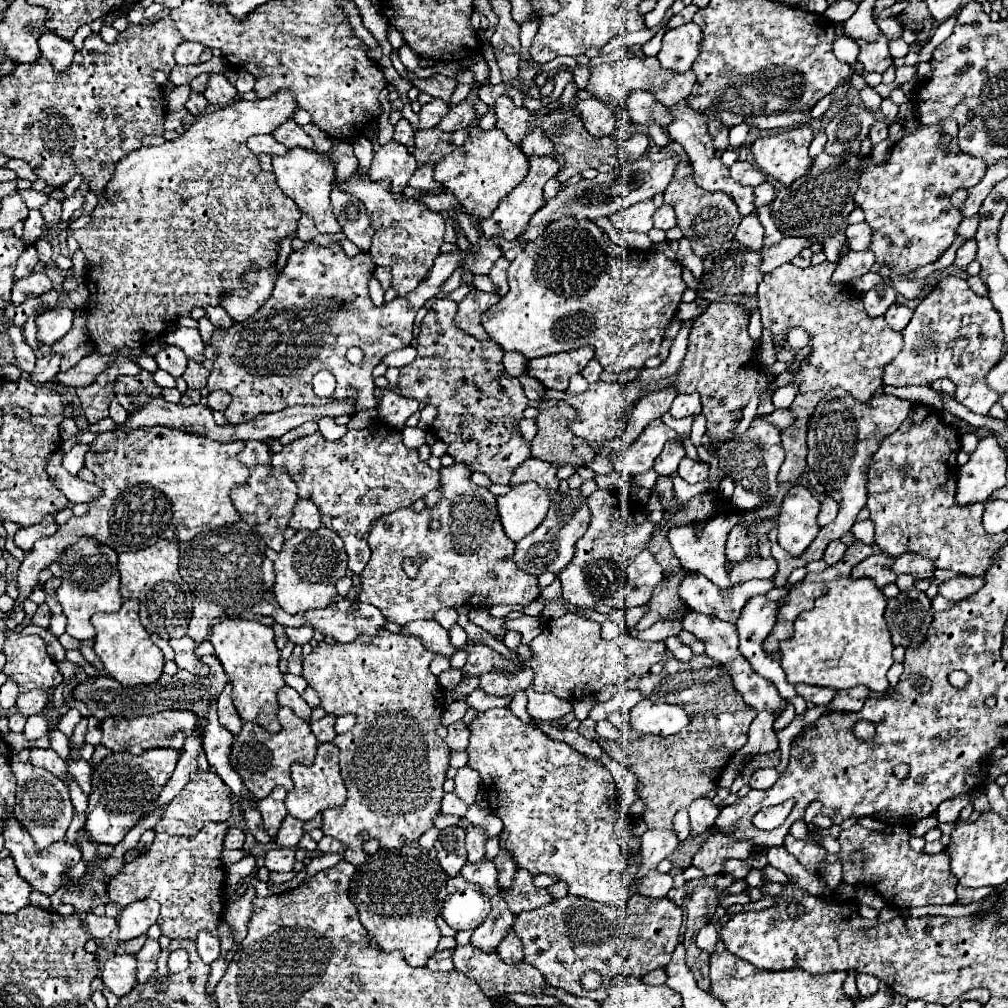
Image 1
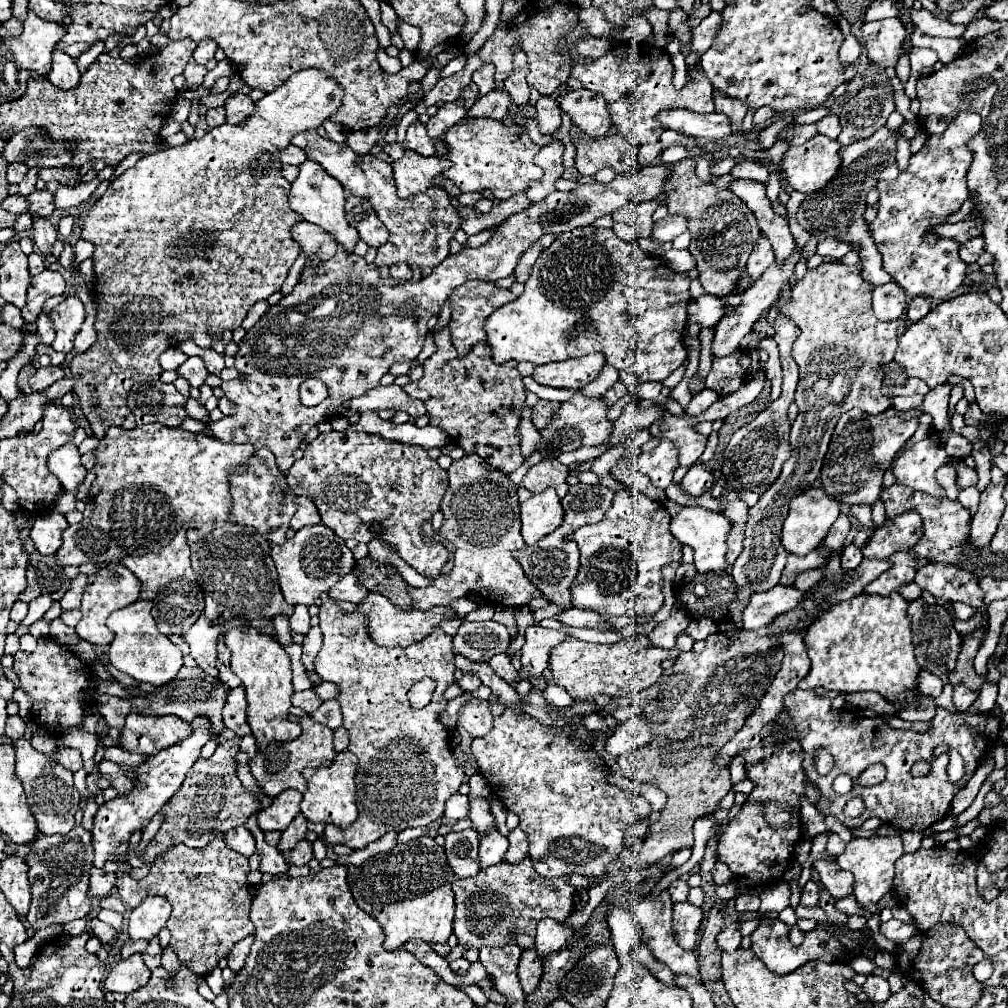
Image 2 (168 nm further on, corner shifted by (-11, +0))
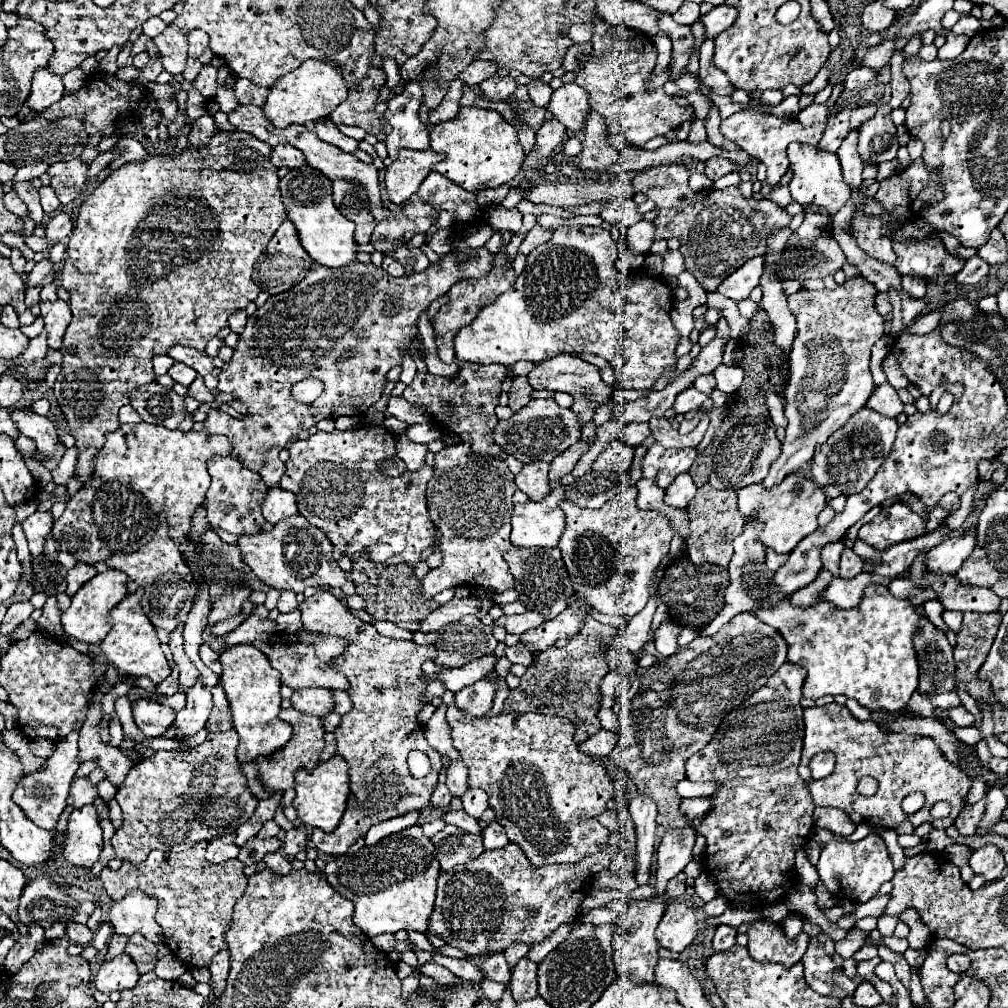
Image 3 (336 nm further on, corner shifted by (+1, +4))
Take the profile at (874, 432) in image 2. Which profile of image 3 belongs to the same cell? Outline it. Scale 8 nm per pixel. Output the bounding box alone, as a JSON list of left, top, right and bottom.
[811,408,897,498]

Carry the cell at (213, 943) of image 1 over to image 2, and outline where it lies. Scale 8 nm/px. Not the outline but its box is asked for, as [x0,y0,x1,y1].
[207,968,223,996]

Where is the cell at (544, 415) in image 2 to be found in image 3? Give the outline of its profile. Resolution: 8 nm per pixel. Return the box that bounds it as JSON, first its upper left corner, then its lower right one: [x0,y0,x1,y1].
[509,376,533,412]

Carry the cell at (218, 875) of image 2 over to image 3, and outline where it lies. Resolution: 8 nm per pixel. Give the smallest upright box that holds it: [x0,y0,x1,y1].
[101,842,247,968]

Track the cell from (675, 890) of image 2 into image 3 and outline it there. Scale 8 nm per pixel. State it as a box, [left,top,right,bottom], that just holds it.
[667,878,685,900]

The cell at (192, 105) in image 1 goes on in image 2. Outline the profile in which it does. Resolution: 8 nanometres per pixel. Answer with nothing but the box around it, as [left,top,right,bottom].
[205,108,225,128]

